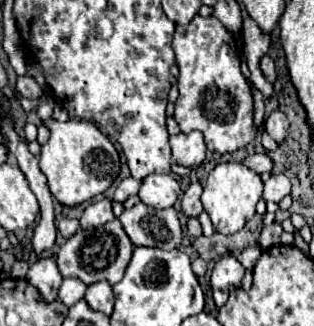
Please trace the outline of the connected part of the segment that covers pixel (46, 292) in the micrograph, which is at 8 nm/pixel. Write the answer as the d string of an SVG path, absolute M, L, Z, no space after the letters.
M43 257L39 261L35 261L31 267L29 267L29 273L27 273L27 281L31 285L35 285L41 293L41 297L45 301L55 301L57 297L57 289L63 281L59 269L57 269L57 263L53 257Z

